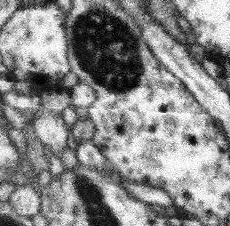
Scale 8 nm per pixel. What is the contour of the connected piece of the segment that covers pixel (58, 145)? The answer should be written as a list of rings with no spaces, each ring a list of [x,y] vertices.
[[[36,106],[35,116],[38,117],[34,121],[37,135],[42,139],[47,149],[60,158],[69,143],[67,123],[63,121],[61,114],[45,110],[40,106]]]

